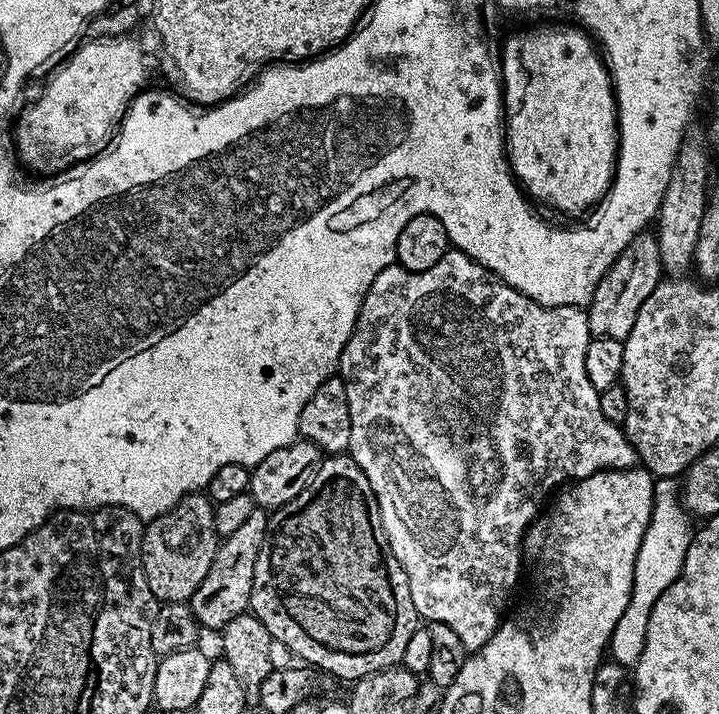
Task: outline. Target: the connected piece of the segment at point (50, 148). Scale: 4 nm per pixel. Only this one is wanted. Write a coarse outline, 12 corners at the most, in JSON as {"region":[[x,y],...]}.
{"region":[[88,42],[15,117],[23,163],[101,155],[144,80],[140,44]]}

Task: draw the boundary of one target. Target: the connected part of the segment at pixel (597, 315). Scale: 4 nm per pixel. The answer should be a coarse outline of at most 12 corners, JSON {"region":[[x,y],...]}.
{"region":[[658,242],[628,243],[586,306],[593,337],[625,340],[660,285]]}

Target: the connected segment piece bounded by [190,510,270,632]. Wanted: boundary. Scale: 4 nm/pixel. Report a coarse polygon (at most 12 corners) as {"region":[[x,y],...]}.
{"region":[[254,510],[219,543],[190,601],[203,629],[249,609],[267,532]]}

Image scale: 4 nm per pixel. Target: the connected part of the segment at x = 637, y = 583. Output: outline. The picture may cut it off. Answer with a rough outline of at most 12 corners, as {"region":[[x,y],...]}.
{"region":[[672,478],[654,484],[630,606],[607,651],[634,666],[650,610],[680,577],[694,535]]}

